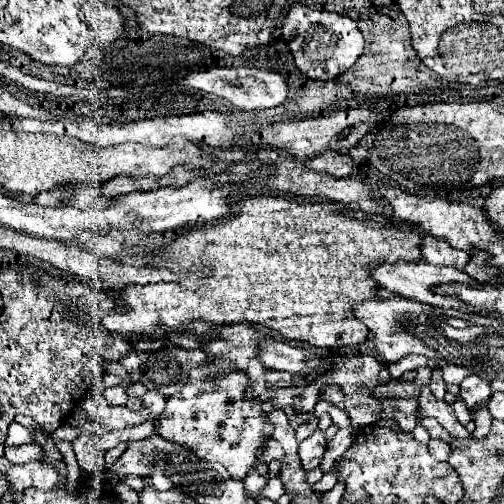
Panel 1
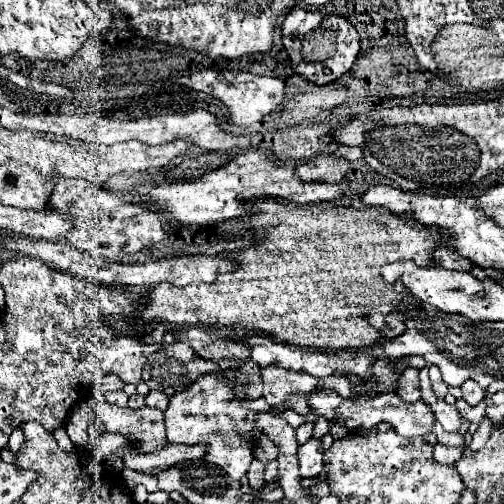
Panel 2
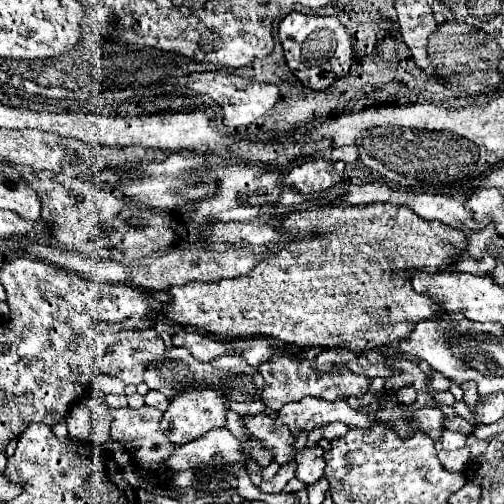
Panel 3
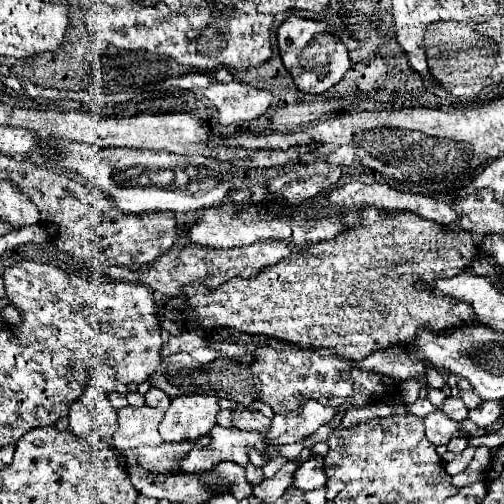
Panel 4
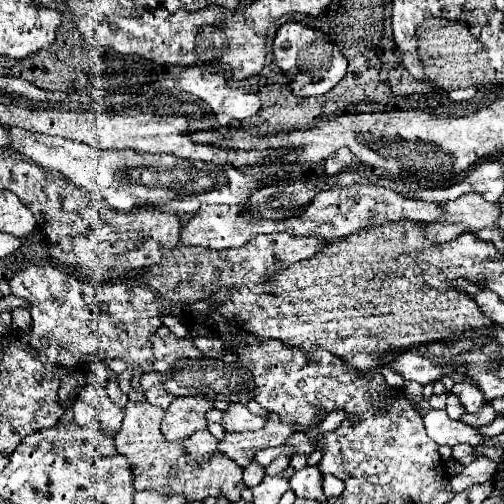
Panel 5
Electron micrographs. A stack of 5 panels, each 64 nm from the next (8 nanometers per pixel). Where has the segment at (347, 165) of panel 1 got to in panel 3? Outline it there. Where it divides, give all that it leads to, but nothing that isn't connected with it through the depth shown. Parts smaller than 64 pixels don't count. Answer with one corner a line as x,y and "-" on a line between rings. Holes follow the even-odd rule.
312,160
300,166
294,166
284,176
284,184
298,188
300,192
312,192
312,190
326,190
342,182
344,176
344,162
334,160

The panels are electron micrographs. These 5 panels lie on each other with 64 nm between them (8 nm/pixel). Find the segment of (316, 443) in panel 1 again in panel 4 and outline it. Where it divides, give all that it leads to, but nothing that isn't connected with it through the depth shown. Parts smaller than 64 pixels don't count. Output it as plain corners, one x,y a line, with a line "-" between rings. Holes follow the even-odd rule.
310,456
306,462
300,464
300,468
294,474
296,488
308,492
314,488
320,488
326,484
326,472
324,472
324,458
322,456

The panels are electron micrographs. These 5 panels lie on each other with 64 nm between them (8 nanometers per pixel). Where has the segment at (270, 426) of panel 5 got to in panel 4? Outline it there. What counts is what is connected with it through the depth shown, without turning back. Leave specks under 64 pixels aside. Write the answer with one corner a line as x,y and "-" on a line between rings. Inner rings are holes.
304,400
304,404
292,416
274,414
272,428
266,436
260,438
260,444
300,442
312,436
322,424
328,424
336,414
338,410
332,406
322,406
318,400

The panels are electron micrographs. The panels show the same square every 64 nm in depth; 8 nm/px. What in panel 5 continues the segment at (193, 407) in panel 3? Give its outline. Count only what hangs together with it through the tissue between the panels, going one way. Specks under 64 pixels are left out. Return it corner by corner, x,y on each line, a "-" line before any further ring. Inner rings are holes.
202,396
174,398
162,420
162,434
168,442
180,442
192,436
192,432
206,430
206,414
214,410
214,404

